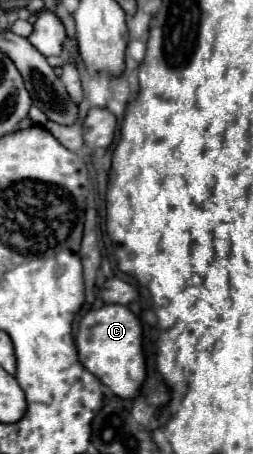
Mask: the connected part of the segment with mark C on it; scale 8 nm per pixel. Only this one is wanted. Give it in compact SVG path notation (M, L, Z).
M104 304L98 310L90 310L80 320L80 330L76 334L76 348L80 362L116 396L132 400L140 394L146 380L146 362L142 350L142 326L128 306Z

